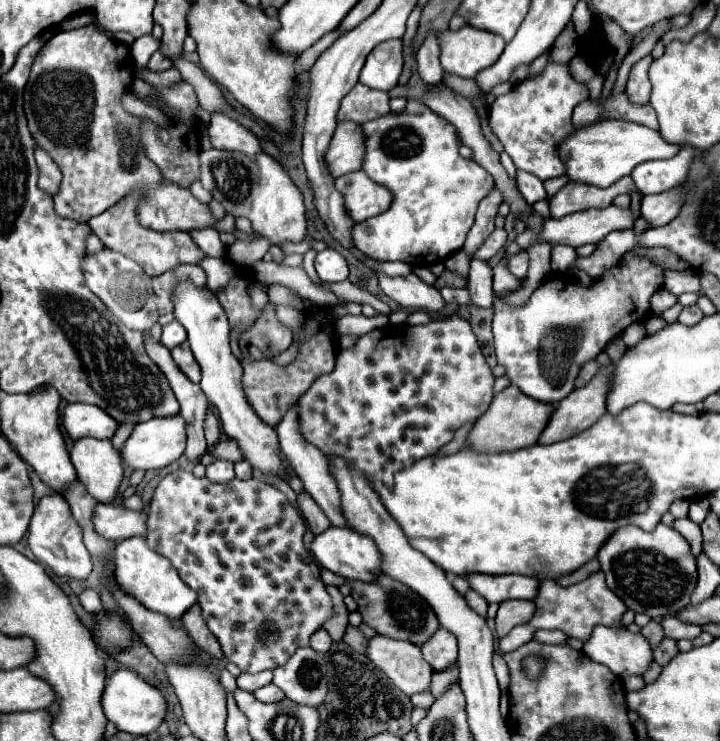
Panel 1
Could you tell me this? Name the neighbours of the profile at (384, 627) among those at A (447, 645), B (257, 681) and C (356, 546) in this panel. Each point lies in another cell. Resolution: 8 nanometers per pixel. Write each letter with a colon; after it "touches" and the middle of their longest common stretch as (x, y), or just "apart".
A: touches (430, 637)
B: apart
C: touches (367, 581)

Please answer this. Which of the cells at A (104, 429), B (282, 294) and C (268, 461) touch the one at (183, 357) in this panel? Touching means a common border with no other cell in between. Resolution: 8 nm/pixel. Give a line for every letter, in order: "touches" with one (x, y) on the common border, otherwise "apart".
A: apart
B: apart
C: touches (195, 359)

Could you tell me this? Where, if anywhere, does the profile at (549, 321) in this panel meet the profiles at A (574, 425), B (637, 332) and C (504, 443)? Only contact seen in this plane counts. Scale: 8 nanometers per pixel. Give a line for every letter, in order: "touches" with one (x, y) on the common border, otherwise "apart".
A: touches (565, 396)
B: touches (630, 325)
C: touches (531, 397)

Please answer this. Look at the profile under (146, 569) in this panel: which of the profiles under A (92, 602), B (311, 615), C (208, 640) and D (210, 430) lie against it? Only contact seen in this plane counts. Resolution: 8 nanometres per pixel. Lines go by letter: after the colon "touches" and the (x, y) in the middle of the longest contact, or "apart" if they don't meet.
A: apart
B: touches (173, 567)
C: touches (188, 609)
D: apart

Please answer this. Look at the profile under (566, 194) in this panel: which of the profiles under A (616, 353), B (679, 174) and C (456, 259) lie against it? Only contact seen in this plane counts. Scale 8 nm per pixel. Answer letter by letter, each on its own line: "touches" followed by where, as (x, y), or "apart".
A: apart
B: touches (633, 181)
C: apart

